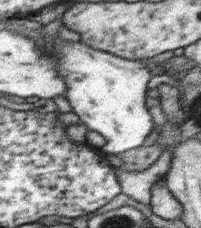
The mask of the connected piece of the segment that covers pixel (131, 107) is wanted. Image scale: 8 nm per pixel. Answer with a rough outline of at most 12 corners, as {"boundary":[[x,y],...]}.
{"boundary":[[57,36],[74,112],[120,155],[156,129],[152,70]]}

